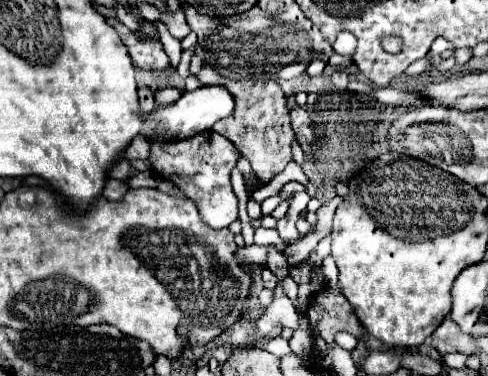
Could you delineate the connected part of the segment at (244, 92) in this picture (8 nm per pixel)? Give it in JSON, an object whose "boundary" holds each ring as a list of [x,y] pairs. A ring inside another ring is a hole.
{"boundary":[[[204,64],[202,70],[196,74],[196,78],[202,82],[202,86],[224,86],[236,102],[236,110],[228,116],[228,120],[220,120],[216,126],[212,126],[214,132],[228,138],[242,156],[246,156],[252,164],[252,170],[258,178],[270,180],[278,172],[286,168],[286,164],[292,160],[292,142],[296,142],[296,134],[290,126],[286,96],[282,88],[274,80],[228,80],[216,72],[216,68]]]}

